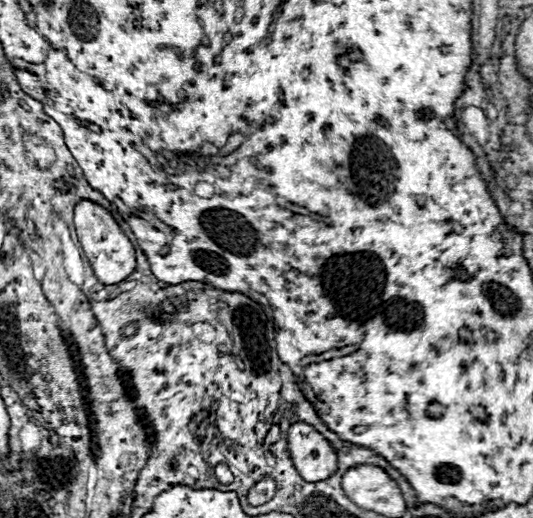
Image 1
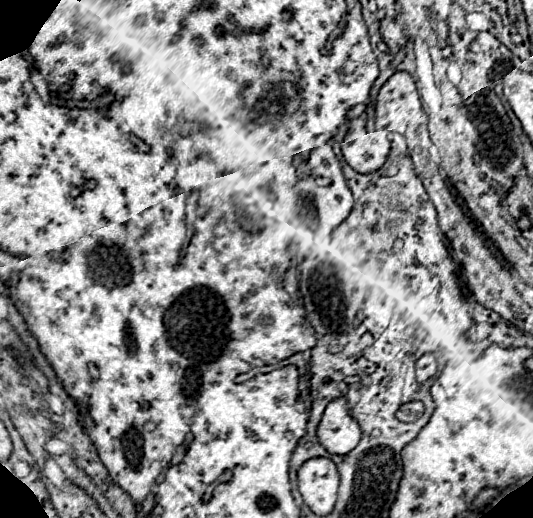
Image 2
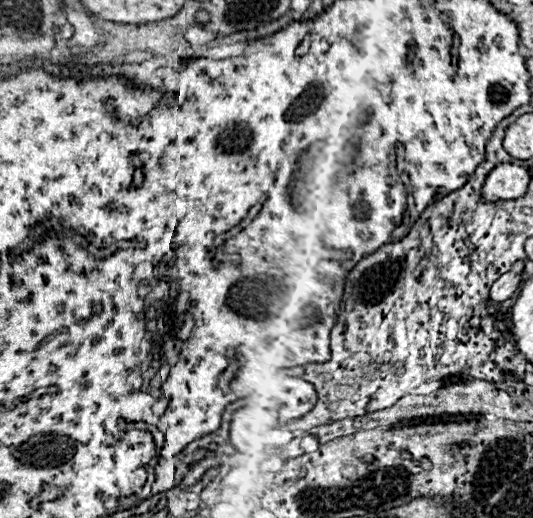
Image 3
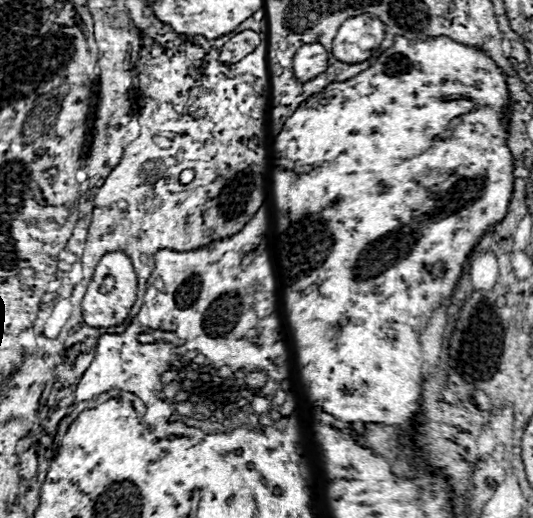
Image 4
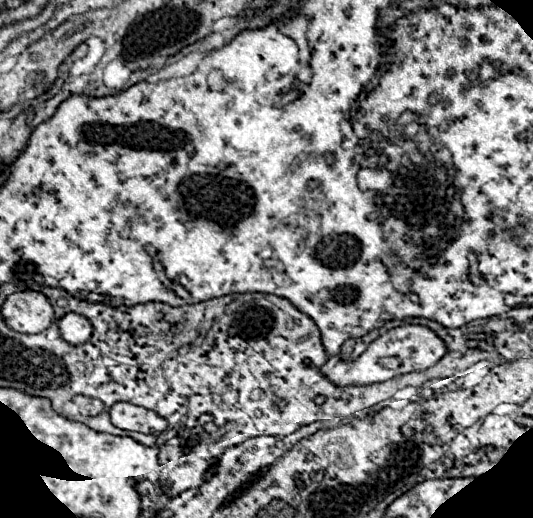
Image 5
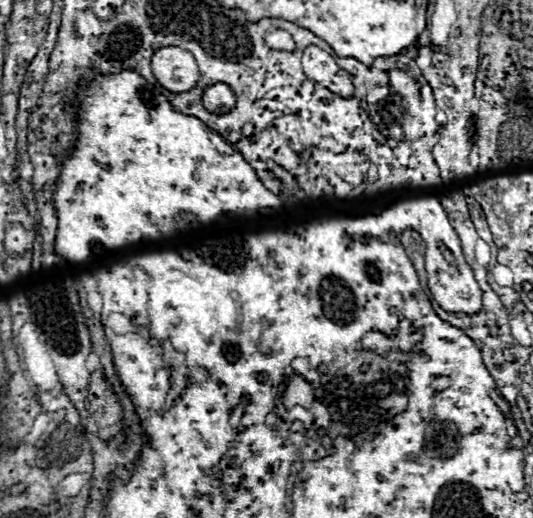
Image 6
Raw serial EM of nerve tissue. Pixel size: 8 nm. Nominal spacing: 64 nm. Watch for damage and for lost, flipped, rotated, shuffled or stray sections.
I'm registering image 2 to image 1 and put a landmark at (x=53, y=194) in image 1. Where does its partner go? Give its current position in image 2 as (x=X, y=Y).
(x=415, y=49)

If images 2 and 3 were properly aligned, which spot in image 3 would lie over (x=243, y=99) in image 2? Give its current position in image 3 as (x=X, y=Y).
(x=155, y=345)

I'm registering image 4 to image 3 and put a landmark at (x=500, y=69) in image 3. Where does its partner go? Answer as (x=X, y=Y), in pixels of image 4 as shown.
(x=431, y=56)

